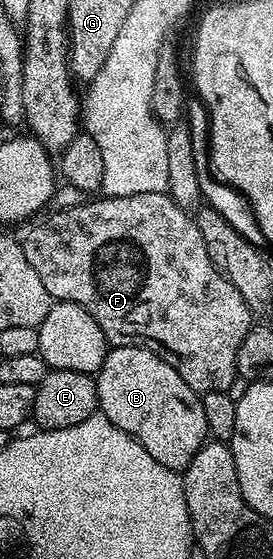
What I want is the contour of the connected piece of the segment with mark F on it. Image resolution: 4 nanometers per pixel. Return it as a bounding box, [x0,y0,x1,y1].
[21,192,253,394]

